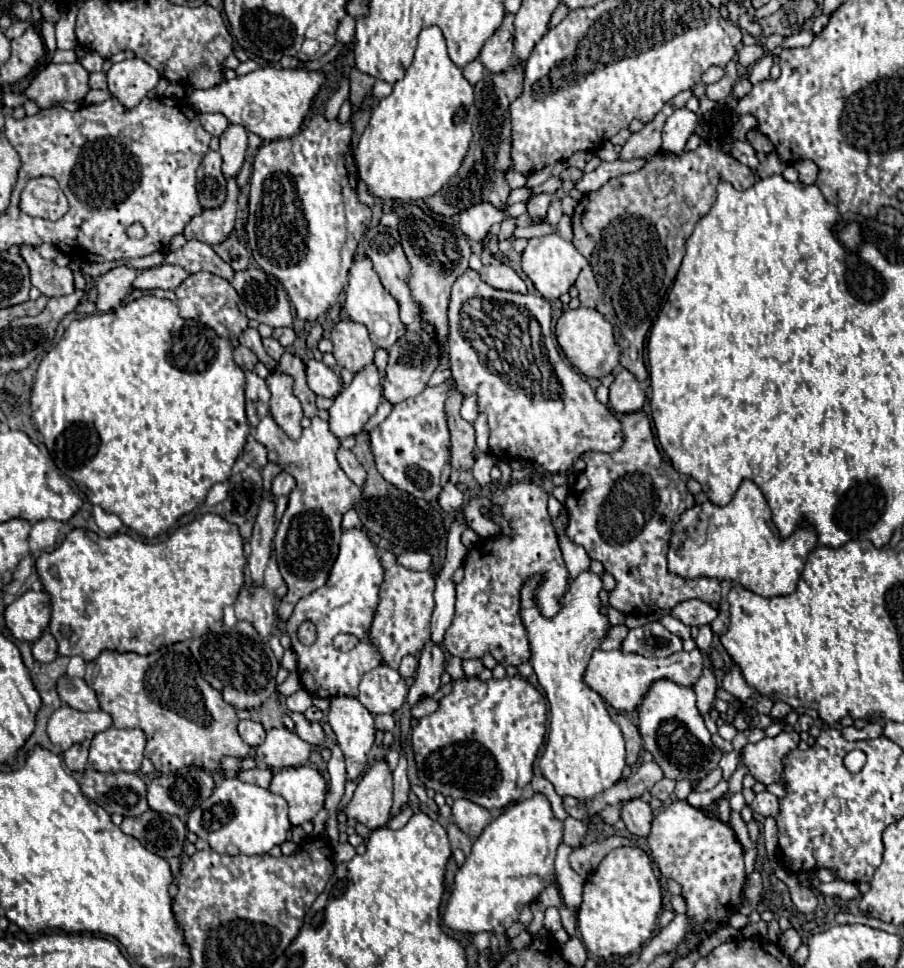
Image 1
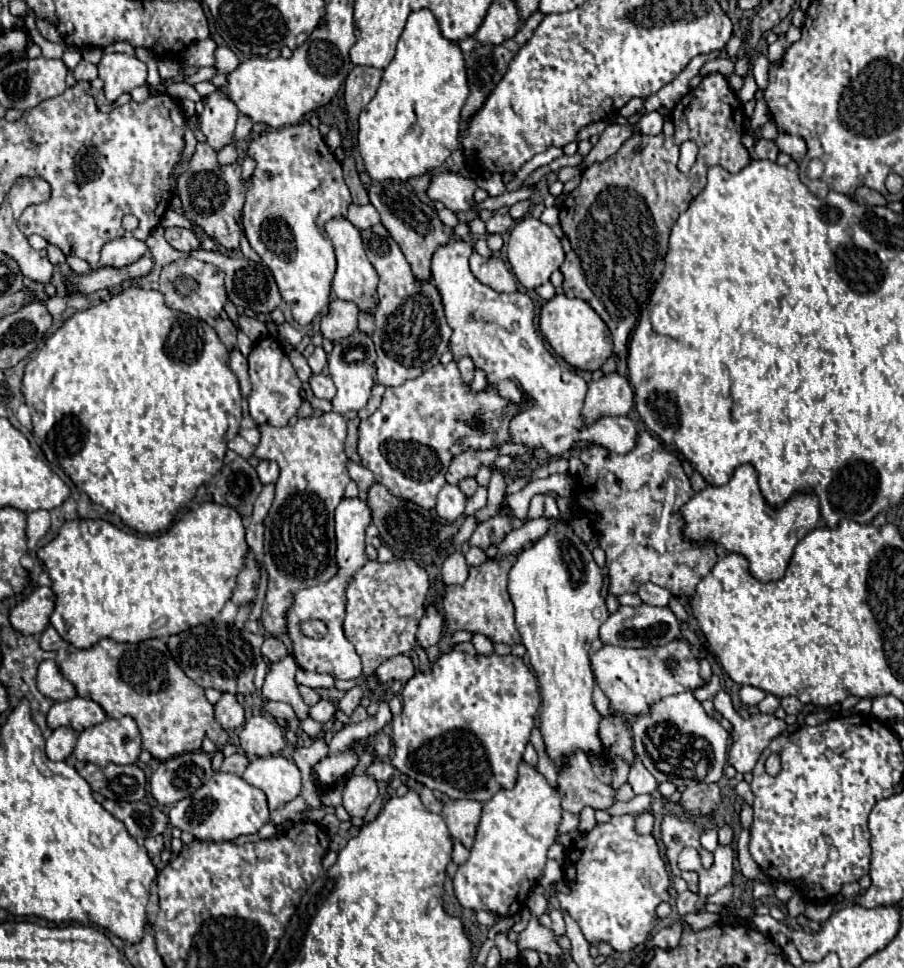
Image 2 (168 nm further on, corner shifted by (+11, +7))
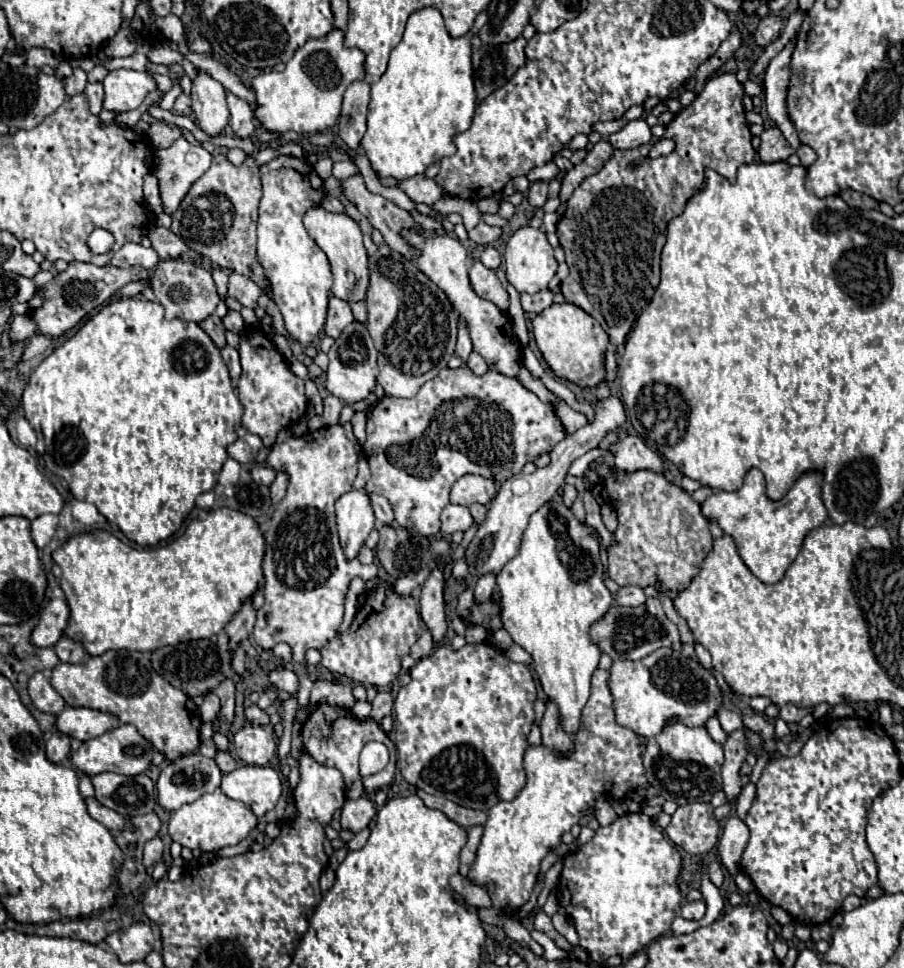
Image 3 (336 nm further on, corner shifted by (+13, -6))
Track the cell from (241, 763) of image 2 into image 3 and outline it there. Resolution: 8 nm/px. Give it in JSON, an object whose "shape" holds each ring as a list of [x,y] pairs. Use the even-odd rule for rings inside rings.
{"shape":[[[217,751],[215,763],[219,765],[221,773],[231,773],[231,771],[235,771],[235,769],[237,769],[237,761],[235,761],[229,753],[221,753],[221,751]]]}

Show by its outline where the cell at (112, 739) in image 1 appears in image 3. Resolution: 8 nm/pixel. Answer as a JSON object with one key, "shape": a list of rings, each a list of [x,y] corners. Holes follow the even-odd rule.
{"shape":[[[119,725],[95,739],[85,741],[75,751],[75,755],[71,755],[71,763],[75,763],[75,767],[89,777],[99,773],[109,773],[109,771],[119,775],[139,775],[149,769],[153,753],[155,749],[151,747],[151,743],[147,743],[147,739],[143,739],[133,725]]]}

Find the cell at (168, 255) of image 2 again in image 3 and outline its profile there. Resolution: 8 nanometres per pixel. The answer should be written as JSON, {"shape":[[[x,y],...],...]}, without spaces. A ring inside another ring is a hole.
{"shape":[[[229,273],[229,297],[237,299],[243,307],[255,309],[261,293],[261,287],[253,279],[239,273]]]}

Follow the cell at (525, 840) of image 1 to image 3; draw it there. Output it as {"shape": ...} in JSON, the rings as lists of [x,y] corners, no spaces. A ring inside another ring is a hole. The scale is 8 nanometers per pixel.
{"shape":[[[597,669],[591,681],[591,697],[583,709],[581,731],[575,735],[575,753],[571,757],[557,757],[547,747],[529,747],[523,759],[523,767],[527,773],[525,787],[517,793],[513,801],[499,801],[495,807],[487,811],[487,823],[483,827],[481,845],[477,849],[477,859],[469,869],[469,883],[483,887],[493,903],[493,909],[503,909],[507,915],[515,915],[519,907],[529,901],[533,893],[541,859],[549,849],[561,843],[561,835],[571,829],[579,821],[583,809],[595,805],[595,795],[609,793],[613,799],[623,799],[629,791],[637,787],[647,787],[643,761],[641,761],[641,743],[639,737],[621,725],[617,725],[613,709],[611,709],[611,693],[607,691],[607,671]]]}

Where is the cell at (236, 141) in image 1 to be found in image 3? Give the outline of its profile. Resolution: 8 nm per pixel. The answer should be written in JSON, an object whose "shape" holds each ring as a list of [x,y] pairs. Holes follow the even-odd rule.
{"shape":[[[199,73],[197,79],[193,81],[191,101],[201,131],[211,137],[219,137],[221,131],[229,125],[229,109],[223,85],[209,77],[207,73]]]}

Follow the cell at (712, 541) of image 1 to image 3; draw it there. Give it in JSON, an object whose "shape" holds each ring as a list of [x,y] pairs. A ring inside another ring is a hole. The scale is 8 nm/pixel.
{"shape":[[[751,469],[745,475],[745,483],[739,491],[717,491],[709,495],[705,503],[701,503],[701,513],[705,519],[717,523],[725,535],[731,535],[735,539],[739,557],[765,585],[773,585],[783,579],[787,567],[797,557],[807,533],[827,521],[827,511],[821,501],[821,475],[815,471],[801,475],[789,493],[781,501],[773,503],[765,495],[763,473],[759,469]]]}

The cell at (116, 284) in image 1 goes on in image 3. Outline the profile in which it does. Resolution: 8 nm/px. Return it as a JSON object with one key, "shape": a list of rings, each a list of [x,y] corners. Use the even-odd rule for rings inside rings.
{"shape":[[[125,243],[111,259],[111,265],[121,267],[121,269],[129,269],[133,265],[141,265],[145,269],[155,267],[159,261],[155,249],[147,249],[139,243]]]}

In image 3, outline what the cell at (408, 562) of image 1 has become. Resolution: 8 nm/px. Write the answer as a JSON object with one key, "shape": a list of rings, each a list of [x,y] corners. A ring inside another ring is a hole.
{"shape":[[[341,425],[323,427],[317,431],[309,431],[303,437],[291,437],[285,443],[275,443],[267,455],[267,467],[273,471],[283,471],[289,475],[287,495],[279,501],[273,511],[269,529],[265,533],[265,557],[263,557],[263,575],[265,575],[265,603],[257,611],[255,623],[255,643],[265,651],[273,649],[277,643],[287,643],[293,653],[293,661],[305,661],[307,649],[321,649],[335,635],[343,621],[343,595],[347,593],[349,581],[353,577],[361,577],[363,581],[375,579],[379,567],[373,565],[357,565],[357,559],[347,561],[335,525],[335,501],[351,491],[351,485],[357,477],[357,453],[351,441],[345,437]]]}

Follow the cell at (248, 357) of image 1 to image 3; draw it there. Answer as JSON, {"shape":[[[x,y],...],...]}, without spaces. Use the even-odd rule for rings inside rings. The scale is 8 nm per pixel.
{"shape":[[[211,315],[211,317],[207,317],[203,323],[199,323],[201,325],[201,329],[213,339],[213,343],[219,347],[219,349],[223,349],[225,345],[227,345],[227,341],[225,341],[225,327],[223,327],[223,323],[215,317],[215,315]]]}

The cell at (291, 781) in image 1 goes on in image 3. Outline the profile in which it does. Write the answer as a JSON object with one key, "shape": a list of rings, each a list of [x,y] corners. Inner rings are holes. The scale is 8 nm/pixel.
{"shape":[[[243,765],[223,775],[221,791],[231,799],[237,799],[249,805],[257,817],[263,817],[267,811],[271,811],[277,805],[277,801],[281,799],[283,787],[281,787],[279,773],[273,767]]]}

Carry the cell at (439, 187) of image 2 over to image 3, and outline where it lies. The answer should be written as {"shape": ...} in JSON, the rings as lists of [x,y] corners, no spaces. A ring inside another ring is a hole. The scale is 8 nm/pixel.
{"shape":[[[415,175],[415,179],[405,179],[401,183],[401,189],[407,191],[407,197],[415,203],[425,203],[433,205],[439,199],[451,197],[435,179],[429,179],[425,175]]]}

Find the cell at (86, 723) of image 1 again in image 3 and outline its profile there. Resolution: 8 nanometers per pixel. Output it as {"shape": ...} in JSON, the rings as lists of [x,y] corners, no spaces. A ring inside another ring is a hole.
{"shape":[[[67,707],[63,713],[57,715],[55,721],[57,729],[73,739],[79,741],[89,741],[93,737],[103,735],[105,731],[111,731],[119,725],[119,721],[109,715],[109,713],[101,713],[95,709],[87,709],[87,707]]]}

